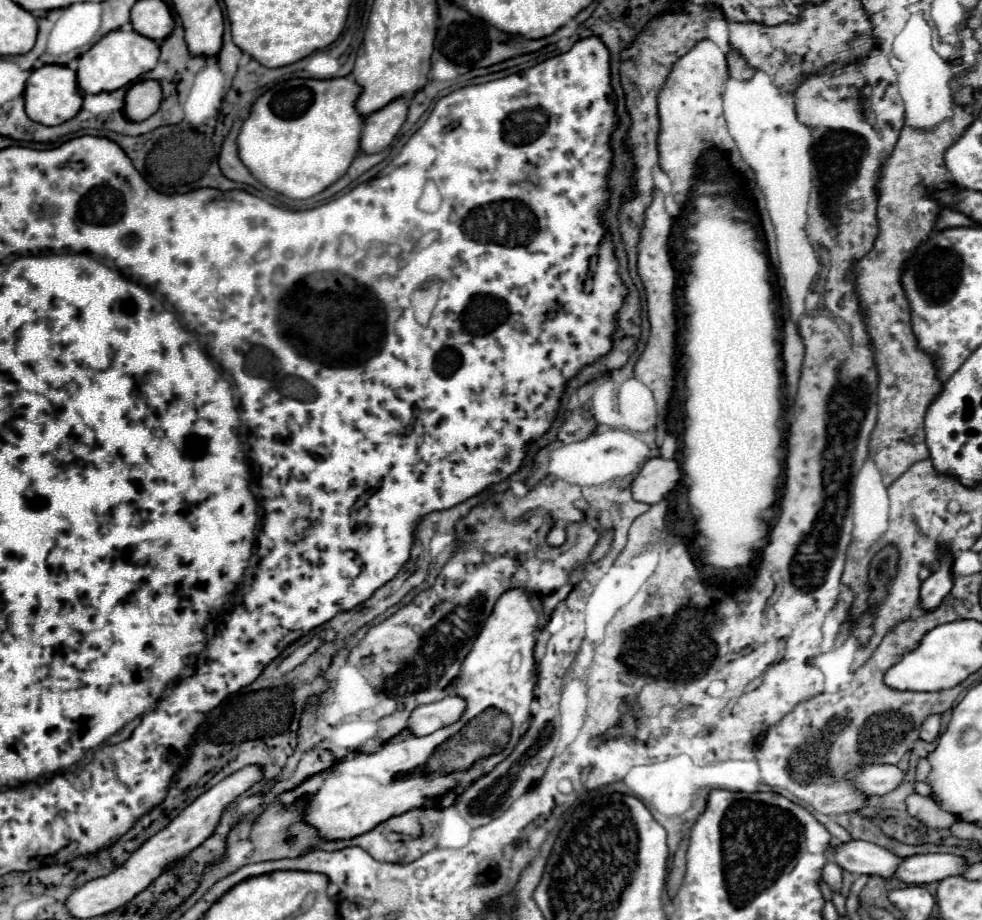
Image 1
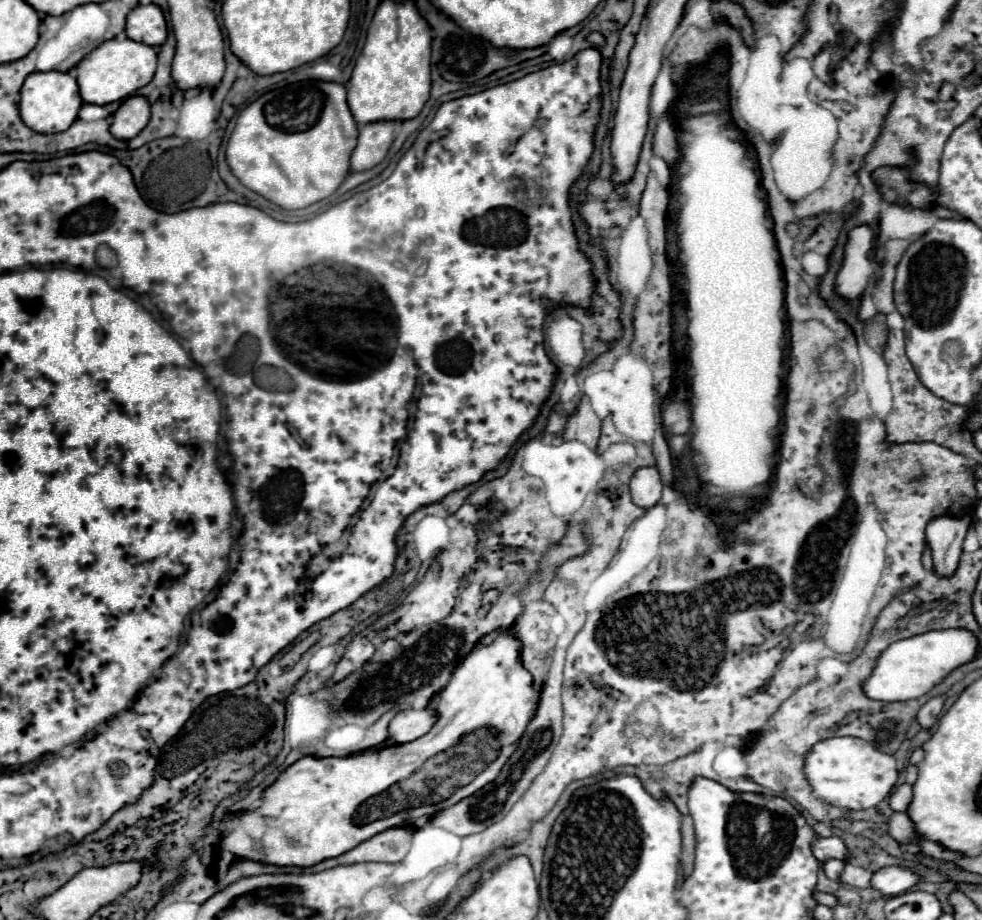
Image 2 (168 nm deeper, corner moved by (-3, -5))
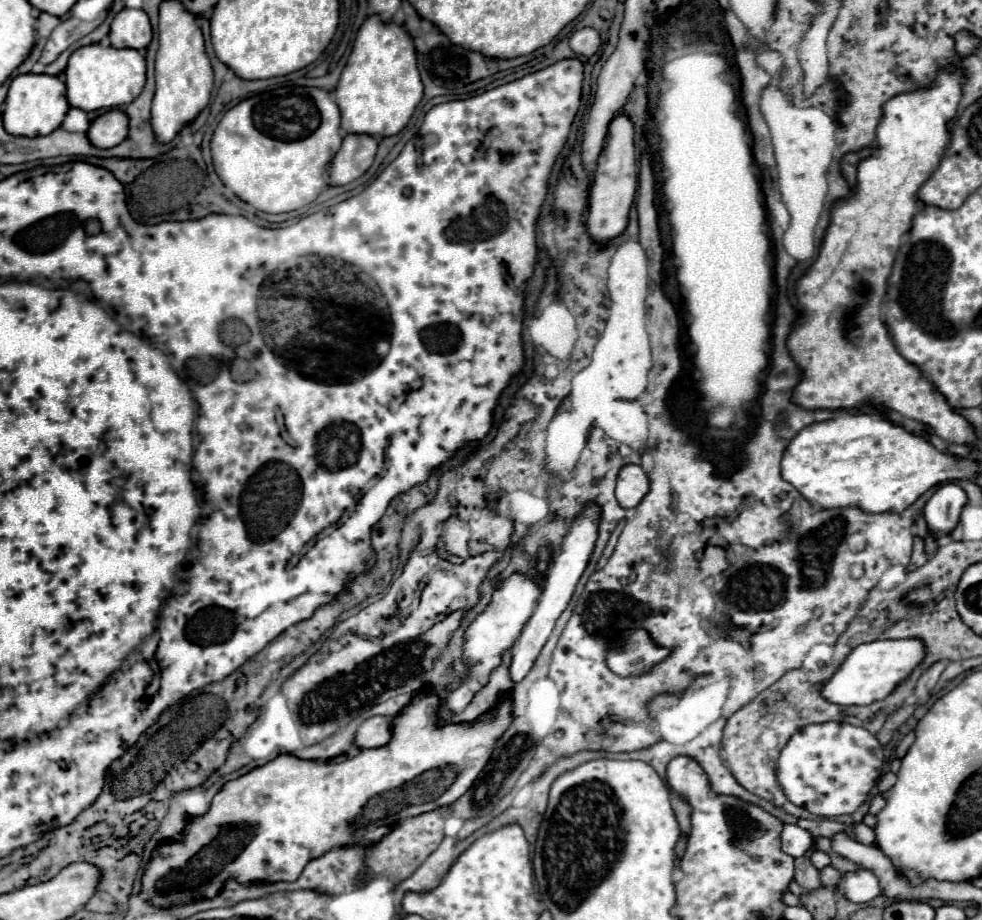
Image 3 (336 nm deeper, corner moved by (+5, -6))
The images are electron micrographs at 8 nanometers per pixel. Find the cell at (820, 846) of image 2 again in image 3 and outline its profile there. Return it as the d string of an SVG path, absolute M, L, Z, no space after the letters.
M785 825L783 829L783 835L781 835L781 845L783 845L783 851L791 857L803 857L809 847L813 847L815 839L809 831L801 829L799 825Z

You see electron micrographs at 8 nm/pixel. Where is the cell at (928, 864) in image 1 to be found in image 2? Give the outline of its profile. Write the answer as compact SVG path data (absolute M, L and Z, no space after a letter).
M897 866L881 868L871 876L871 888L875 888L885 898L899 896L905 890L909 890L911 886L915 886L917 882L919 882L917 874L905 868L897 868Z

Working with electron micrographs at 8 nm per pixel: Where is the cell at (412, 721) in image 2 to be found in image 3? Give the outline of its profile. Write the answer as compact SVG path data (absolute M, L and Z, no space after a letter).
M369 717L357 731L355 737L355 745L357 747L379 747L379 745L387 745L387 741L391 741L391 721L395 721L393 717Z

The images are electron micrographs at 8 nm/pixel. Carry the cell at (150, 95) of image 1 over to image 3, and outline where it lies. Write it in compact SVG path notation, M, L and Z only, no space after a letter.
M111 109L103 113L91 123L87 137L95 147L101 149L119 145L127 137L127 113L123 113L121 109Z

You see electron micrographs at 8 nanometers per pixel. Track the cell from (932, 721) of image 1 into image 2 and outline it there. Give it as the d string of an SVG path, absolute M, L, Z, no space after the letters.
M935 696L935 698L929 698L929 700L921 706L921 710L917 712L917 720L919 720L921 728L929 728L929 726L935 724L935 720L937 720L941 708L943 708L943 700L945 700L943 696Z

